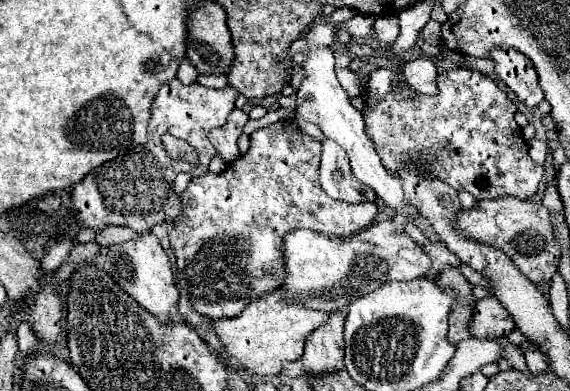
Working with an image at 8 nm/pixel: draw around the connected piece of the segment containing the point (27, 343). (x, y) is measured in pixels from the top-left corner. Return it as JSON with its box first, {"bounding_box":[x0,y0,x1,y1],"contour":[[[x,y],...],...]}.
{"bounding_box":[16,322,40,356],"contour":[[[22,322],[22,324],[18,326],[16,336],[18,336],[18,350],[20,350],[24,356],[32,354],[32,350],[38,350],[40,342],[38,342],[38,338],[34,336],[32,328],[28,326],[28,322]]]}

